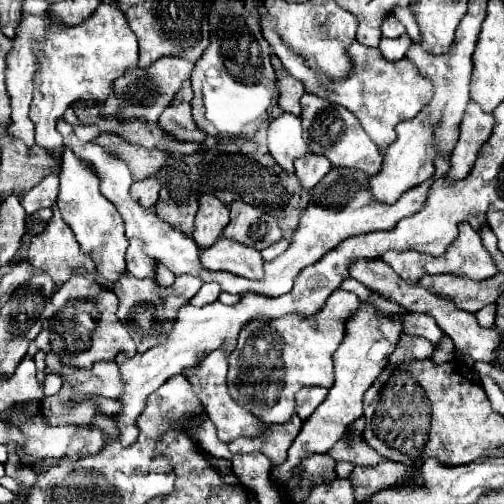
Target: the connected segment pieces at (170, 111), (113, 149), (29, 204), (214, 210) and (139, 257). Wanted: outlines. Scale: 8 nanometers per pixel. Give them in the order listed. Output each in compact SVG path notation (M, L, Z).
M183 80L179 92L175 94L175 98L171 100L171 104L163 110L163 114L159 116L159 126L175 136L177 140L183 142L199 142L203 144L207 134L195 124L193 114L191 114L191 98L193 98L193 90L191 90L191 80Z
M99 134L93 142L101 144L103 150L109 150L109 154L121 158L127 164L127 168L131 170L135 182L155 176L157 170L161 170L161 166L165 166L165 160L169 158L169 152L165 152L165 150L129 146L125 140L115 138L115 134Z
M51 174L51 176L45 176L35 188L31 188L21 196L21 206L31 216L41 208L53 206L57 202L57 194L59 194L59 176Z
M211 194L199 198L199 212L195 214L193 240L199 248L209 248L221 236L229 222L229 208Z
M129 240L127 248L127 272L135 278L155 278L155 262L141 250L141 242Z

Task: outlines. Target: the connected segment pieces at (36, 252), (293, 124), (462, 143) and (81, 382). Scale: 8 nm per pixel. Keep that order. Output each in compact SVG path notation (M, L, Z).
M53 206L53 218L47 222L43 234L29 240L27 262L33 268L47 272L57 288L73 276L69 270L87 268L93 272L93 262L81 254L77 240L69 226L63 222L57 206Z
M281 114L267 126L269 152L277 164L293 172L293 162L307 154L307 146L301 136L301 118L293 114Z
M471 100L459 124L459 142L451 156L451 168L445 174L449 182L457 182L469 176L477 160L479 148L487 142L491 130L493 130L493 114L485 114L477 106L477 102Z
M97 362L91 370L69 370L63 374L63 378L71 384L73 396L71 402L77 402L77 392L83 396L105 396L105 398L117 398L121 394L121 376L115 362Z

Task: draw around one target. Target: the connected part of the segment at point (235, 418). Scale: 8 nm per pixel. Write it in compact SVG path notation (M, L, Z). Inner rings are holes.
M215 350L215 354L209 354L197 368L197 372L193 376L187 376L189 384L193 386L193 392L197 394L197 398L203 402L211 422L217 428L217 436L223 442L231 442L239 436L249 436L255 438L261 434L261 430L265 428L263 422L259 422L251 412L247 412L245 408L241 408L239 404L235 404L227 392L227 384L225 384L225 376L227 376L227 356L225 350Z

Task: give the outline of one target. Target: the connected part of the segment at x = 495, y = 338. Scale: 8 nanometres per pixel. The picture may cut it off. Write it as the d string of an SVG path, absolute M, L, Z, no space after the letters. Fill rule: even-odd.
M357 260L357 262L351 264L349 272L351 272L351 278L359 280L361 284L365 284L373 292L385 296L387 300L401 304L409 312L421 312L421 314L429 314L431 318L435 318L435 322L441 326L441 330L453 338L455 348L461 350L463 354L473 354L471 356L473 360L481 360L481 362L489 362L489 364L497 362L495 350L503 342L503 336L499 334L497 328L479 326L475 314L469 314L465 310L457 310L457 306L453 306L453 302L449 302L449 300L445 300L445 298L441 298L437 294L431 294L429 290L425 290L425 288L421 288L421 286L417 286L413 282L405 282L383 260Z

